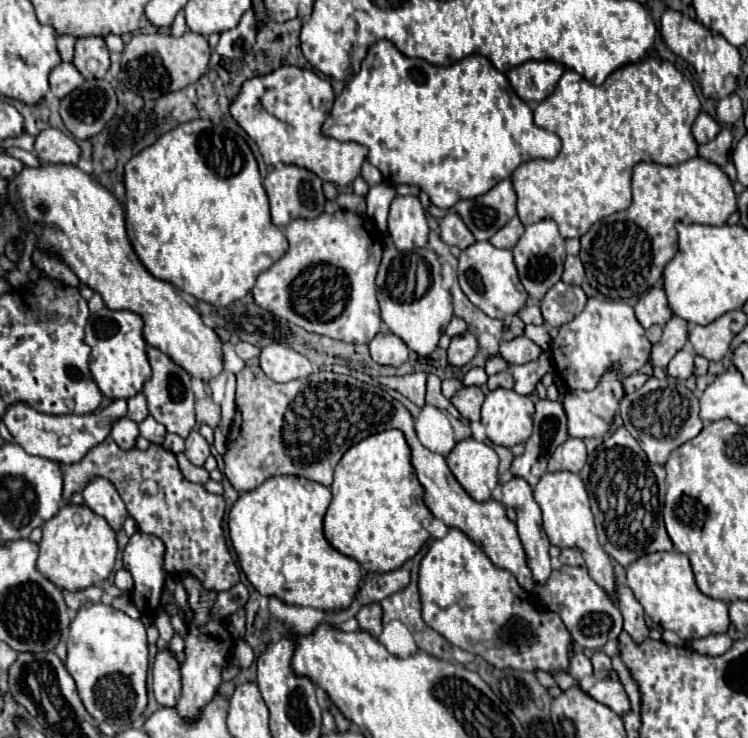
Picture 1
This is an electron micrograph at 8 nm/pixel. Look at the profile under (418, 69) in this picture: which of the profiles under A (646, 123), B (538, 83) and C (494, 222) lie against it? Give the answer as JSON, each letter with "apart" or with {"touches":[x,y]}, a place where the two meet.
{"A":{"touches":[548,131]},"B":{"touches":[516,92]},"C":{"touches":[478,195]}}

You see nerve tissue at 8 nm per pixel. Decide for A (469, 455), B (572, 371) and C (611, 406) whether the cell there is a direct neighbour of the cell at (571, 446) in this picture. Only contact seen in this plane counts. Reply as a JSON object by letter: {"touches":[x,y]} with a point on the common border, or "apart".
{"A":"apart","B":"apart","C":{"touches":[576,437]}}

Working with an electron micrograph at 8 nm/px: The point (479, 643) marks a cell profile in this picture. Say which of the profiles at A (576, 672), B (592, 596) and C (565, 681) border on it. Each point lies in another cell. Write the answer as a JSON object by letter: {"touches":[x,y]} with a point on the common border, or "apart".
{"A":{"touches":[568,657]},"B":{"touches":[563,623]},"C":{"touches":[560,669]}}

